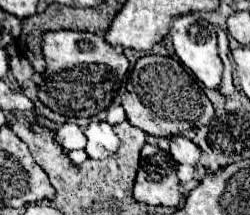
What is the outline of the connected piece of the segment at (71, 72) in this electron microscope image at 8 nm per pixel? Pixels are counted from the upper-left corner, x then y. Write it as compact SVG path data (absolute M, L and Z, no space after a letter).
M46 32L42 38L42 50L46 58L46 72L38 96L50 110L68 118L90 118L106 110L128 72L126 56L110 46L102 36L90 32Z

